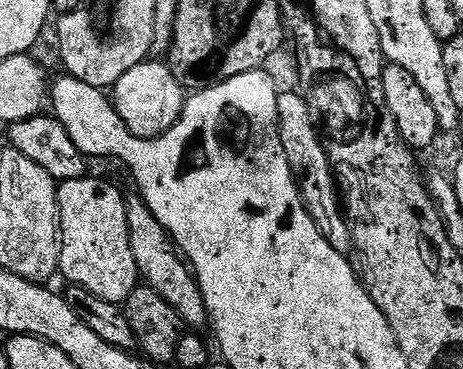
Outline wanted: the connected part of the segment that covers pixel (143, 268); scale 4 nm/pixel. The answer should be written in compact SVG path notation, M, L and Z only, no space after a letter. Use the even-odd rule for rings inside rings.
M137 193L126 196L127 217L129 219L129 245L133 245L133 261L137 261L139 278L148 287L152 287L169 305L177 309L177 313L183 319L184 324L191 329L203 329L208 326L207 310L205 309L205 297L199 288L199 282L195 279L195 272L183 258L178 247L171 242L171 235L153 217L149 205Z

